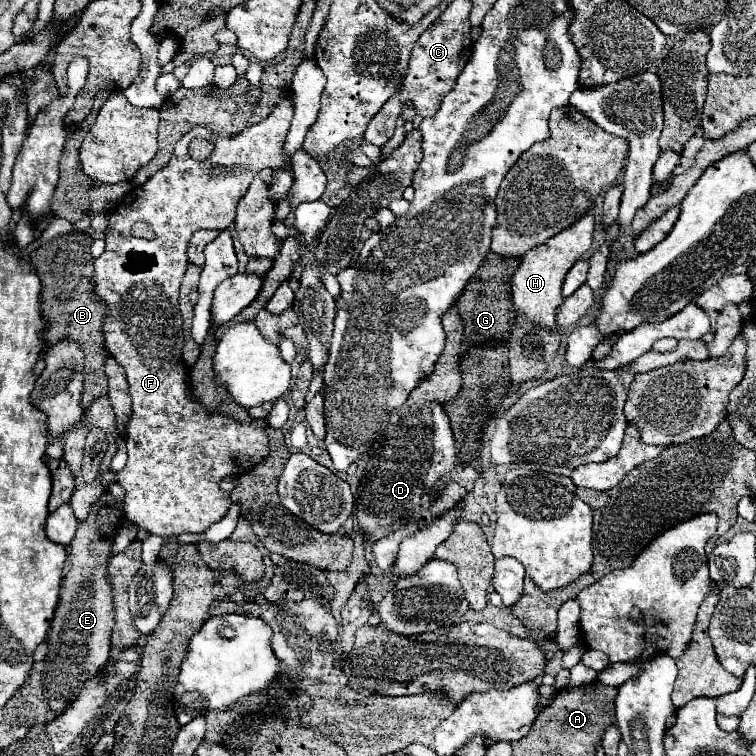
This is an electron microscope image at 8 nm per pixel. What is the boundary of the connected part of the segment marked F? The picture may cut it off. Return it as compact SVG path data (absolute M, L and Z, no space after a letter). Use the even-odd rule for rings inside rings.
M283 99L267 119L257 125L243 129L231 137L209 137L215 143L215 153L205 161L195 161L189 155L189 143L195 135L205 137L207 127L199 125L183 135L173 151L171 161L157 171L145 185L133 189L119 201L111 213L111 225L105 231L105 253L95 259L95 291L93 295L107 303L107 315L103 323L105 345L109 353L125 369L129 381L129 395L133 399L133 413L127 423L127 465L117 473L119 485L125 489L123 513L125 517L151 535L171 537L181 533L203 533L213 523L223 519L231 507L227 491L219 487L223 477L239 477L261 463L269 453L269 439L265 433L267 421L239 423L225 415L207 413L191 393L191 381L187 365L181 359L183 335L181 335L181 313L177 307L179 285L187 269L187 245L197 229L227 229L235 219L235 209L243 193L247 193L251 179L265 167L279 169L285 165L283 141L289 133L293 109L291 101ZM145 221L153 227L155 239L137 239L131 235L131 225Z

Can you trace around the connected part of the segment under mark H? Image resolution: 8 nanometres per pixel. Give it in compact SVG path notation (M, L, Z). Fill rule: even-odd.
M591 207L583 217L579 217L579 221L575 221L575 225L569 225L567 231L557 233L555 237L547 239L545 245L537 245L521 257L521 265L513 273L513 305L517 311L523 311L527 317L535 319L543 327L549 329L557 327L555 311L563 303L561 297L563 279L567 271L575 265L575 261L579 261L579 257L583 257L589 251L593 223L595 223L595 213Z

